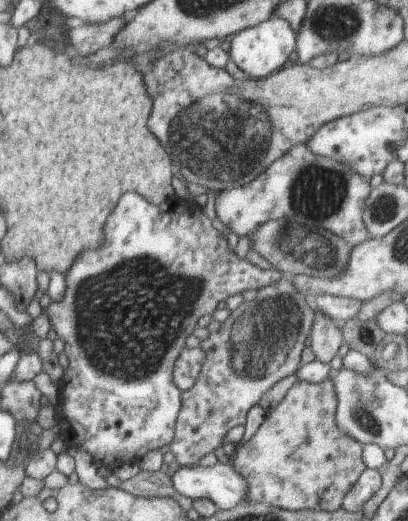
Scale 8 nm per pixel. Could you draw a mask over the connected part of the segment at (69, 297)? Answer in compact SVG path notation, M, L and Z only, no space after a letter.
M126 193L114 213L106 221L106 243L94 250L84 250L72 264L72 267L65 275L66 289L61 302L52 302L46 312L49 316L49 323L54 327L57 335L65 342L65 354L69 359L69 366L63 375L60 391L61 399L56 403L56 415L65 418L68 429L74 435L74 445L80 445L92 455L94 462L98 465L105 465L113 470L121 467L124 461L138 462L141 457L152 450L159 450L160 447L168 445L175 434L175 423L182 405L181 391L176 387L173 380L175 363L181 351L185 348L185 341L198 327L198 319L203 315L210 315L218 307L218 303L225 301L227 297L242 294L246 289L261 290L262 288L275 284L283 276L282 271L273 267L263 270L246 258L239 258L234 250L228 246L227 239L212 226L212 220L202 212L202 207L188 205L180 201L180 217L174 211L172 201L164 202L160 206L154 207L149 201L142 199L136 193Z

